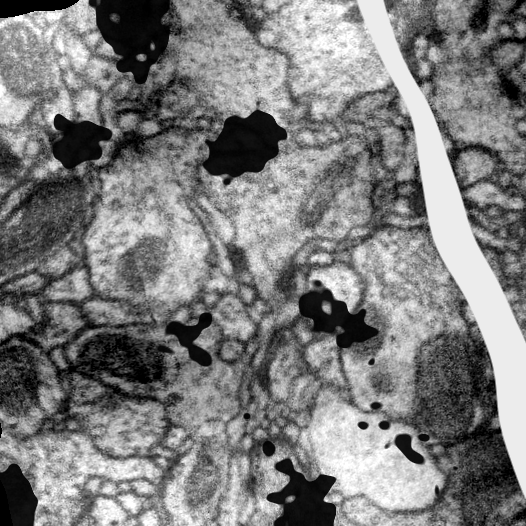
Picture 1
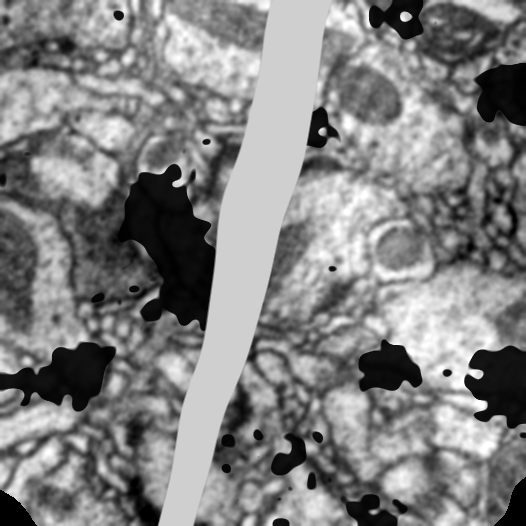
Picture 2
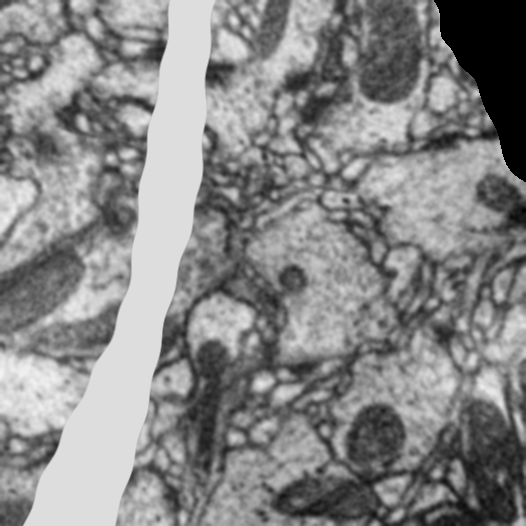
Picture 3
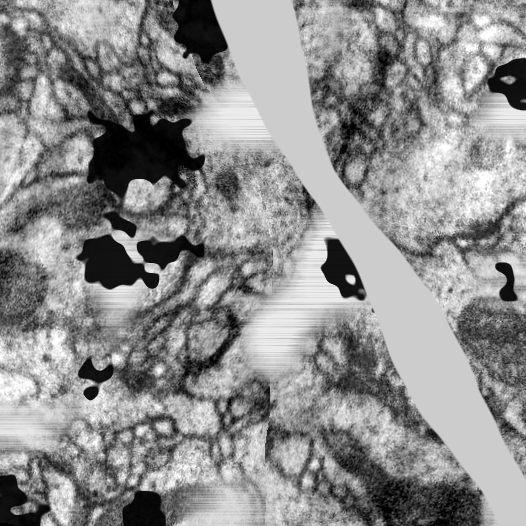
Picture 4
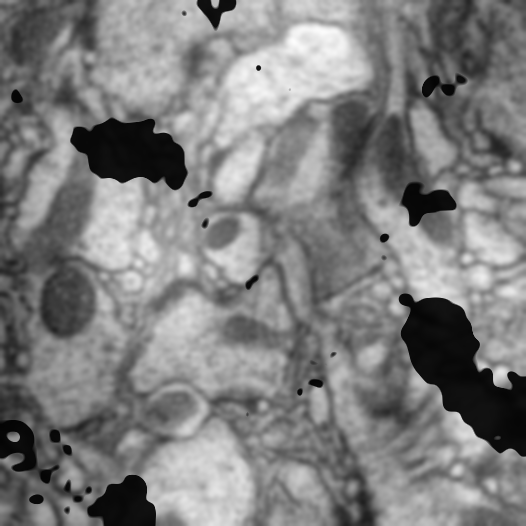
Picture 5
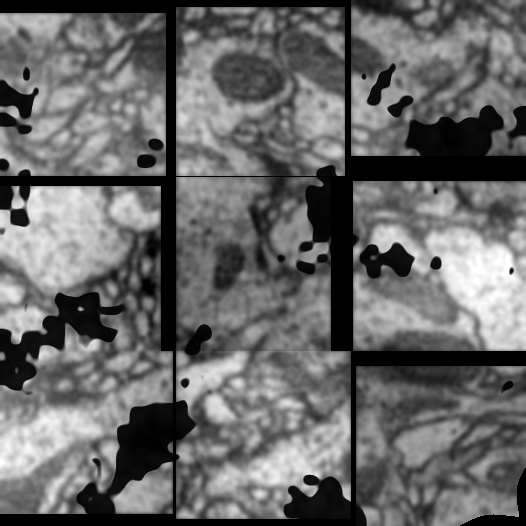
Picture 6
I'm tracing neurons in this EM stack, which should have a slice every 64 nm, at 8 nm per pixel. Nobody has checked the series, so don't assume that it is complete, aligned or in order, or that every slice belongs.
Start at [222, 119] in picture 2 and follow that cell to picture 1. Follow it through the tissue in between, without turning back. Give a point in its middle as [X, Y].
[232, 350]

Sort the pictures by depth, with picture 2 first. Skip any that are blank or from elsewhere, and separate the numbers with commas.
2, 5, 6, 3, 4, 1

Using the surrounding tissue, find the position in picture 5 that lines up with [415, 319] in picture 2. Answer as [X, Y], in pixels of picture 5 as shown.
[219, 456]

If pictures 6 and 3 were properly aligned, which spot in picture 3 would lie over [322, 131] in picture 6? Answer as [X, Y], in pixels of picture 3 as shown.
[281, 435]

